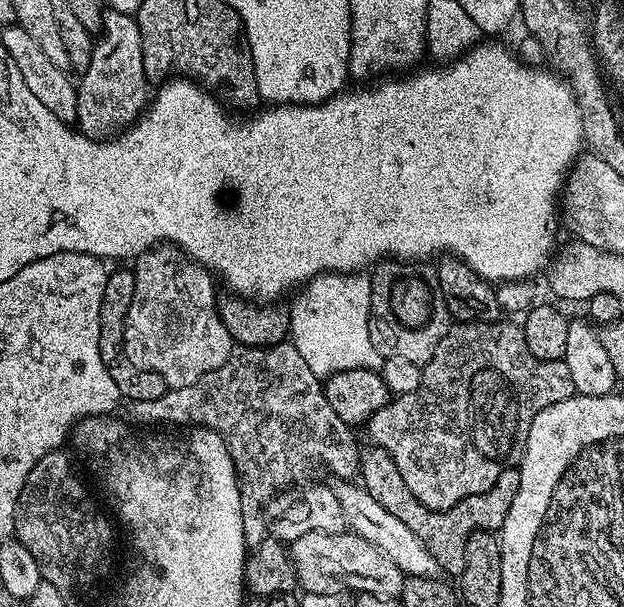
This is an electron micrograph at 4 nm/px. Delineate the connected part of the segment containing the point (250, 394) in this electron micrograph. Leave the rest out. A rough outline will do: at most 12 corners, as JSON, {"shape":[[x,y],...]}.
{"shape":[[291,342],[233,347],[210,374],[135,401],[144,424],[218,433],[244,542],[266,509],[362,448]]}

